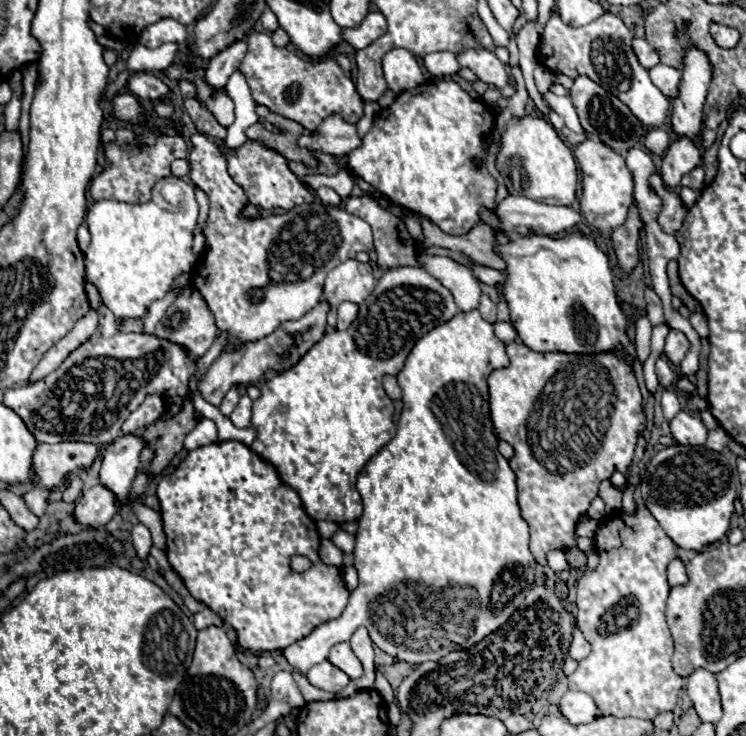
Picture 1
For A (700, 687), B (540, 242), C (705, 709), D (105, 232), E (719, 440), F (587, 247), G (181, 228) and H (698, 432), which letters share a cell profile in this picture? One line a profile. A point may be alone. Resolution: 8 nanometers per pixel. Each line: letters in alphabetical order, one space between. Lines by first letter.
A C
B F
D G
E
H

